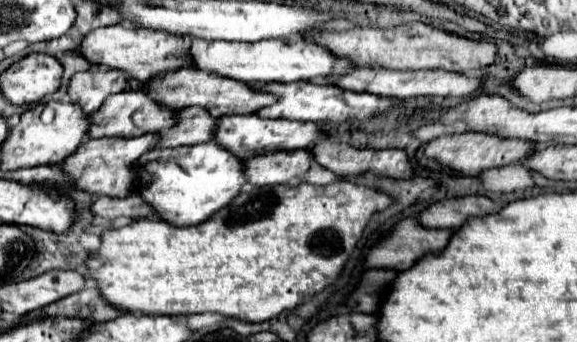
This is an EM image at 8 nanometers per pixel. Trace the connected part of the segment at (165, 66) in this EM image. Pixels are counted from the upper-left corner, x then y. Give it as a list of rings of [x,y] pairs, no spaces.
[[[112,24],[106,28],[96,28],[90,34],[86,34],[76,48],[76,52],[86,58],[88,62],[96,66],[108,66],[118,68],[126,72],[130,78],[136,78],[138,82],[146,82],[148,78],[154,78],[160,72],[174,72],[178,68],[190,66],[190,40],[184,36],[172,36],[168,32],[154,32],[154,30],[134,30],[124,28],[122,24]]]

